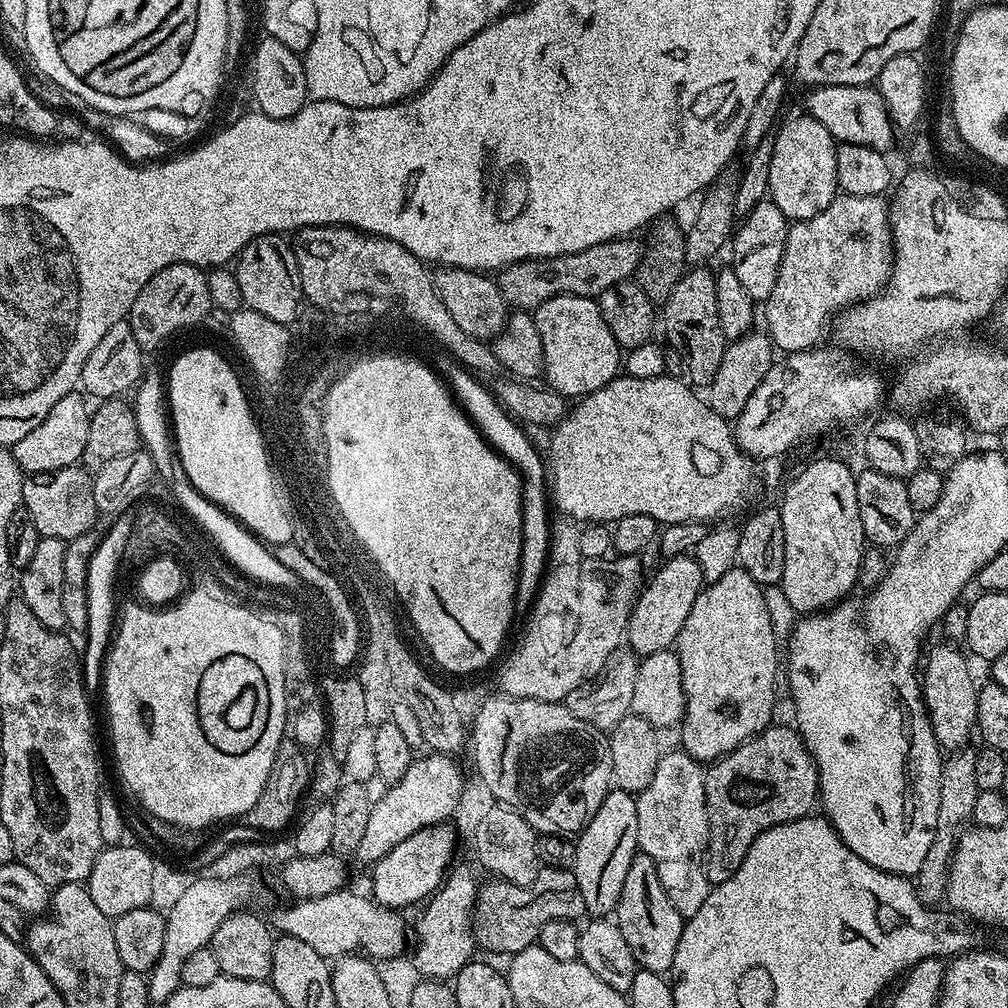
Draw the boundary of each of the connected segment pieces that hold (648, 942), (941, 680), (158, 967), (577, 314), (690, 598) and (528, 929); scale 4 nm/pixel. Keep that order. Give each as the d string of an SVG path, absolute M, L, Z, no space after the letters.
M637 854L630 862L626 882L622 882L622 894L614 913L614 922L622 930L622 938L626 938L626 946L630 946L637 965L651 972L671 973L684 921L685 917L674 910L674 902L666 898L666 890L662 890L662 882L658 882L658 870L654 870L654 862L649 856Z
M943 643L934 645L929 652L927 649L923 657L922 695L924 709L928 711L928 720L934 730L934 738L945 753L951 754L963 749L967 745L964 743L974 736L978 684L977 681L972 681L972 672L964 661L965 653L963 651L960 653L955 643Z
M205 875L205 880L193 879L183 895L164 917L166 939L162 942L162 954L158 962L147 973L149 998L156 1006L163 1006L172 994L182 986L182 965L194 950L202 950L211 945L214 930L226 922L234 913L241 911L260 892L260 884L248 878L220 879L214 875Z
M555 296L542 302L534 315L542 338L542 376L552 391L565 398L583 398L616 379L622 368L622 349L614 334L610 334L610 326L606 326L606 318L602 318L600 305L593 297Z
M692 554L669 556L663 563L656 577L645 583L628 619L626 644L640 658L669 651L675 645L701 588L706 584L699 562Z
M541 867L540 873L529 884L512 884L509 880L499 878L489 879L489 884L479 889L476 894L476 907L474 909L474 935L477 945L488 952L508 952L515 954L526 950L531 944L540 939L542 926L546 922L555 920L576 920L585 915L582 902L582 890L578 890L575 871L567 868Z

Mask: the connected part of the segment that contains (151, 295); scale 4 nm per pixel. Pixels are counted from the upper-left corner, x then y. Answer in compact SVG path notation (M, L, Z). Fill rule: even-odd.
M172 263L154 274L154 277L150 278L146 286L139 291L134 300L134 306L129 312L128 321L140 348L151 352L176 332L202 321L208 312L211 313L211 310L212 302L209 296L207 275L203 269L197 268L194 264Z

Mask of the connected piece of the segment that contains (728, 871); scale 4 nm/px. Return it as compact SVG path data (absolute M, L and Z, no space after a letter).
M769 726L764 731L759 732L754 738L747 740L742 746L738 746L730 754L721 756L705 771L704 781L706 782L706 806L708 807L708 850L704 861L704 873L708 876L709 885L715 886L726 882L726 878L730 878L738 870L738 866L742 866L742 858L746 858L746 854L750 850L750 846L754 846L754 838L758 838L758 834L762 834L766 830L770 830L779 824L785 824L791 820L800 820L803 816L809 815L817 807L818 797L820 795L820 779L818 778L818 770L816 764L812 761L812 756L808 753L808 748L804 744L804 739L796 731L795 727L776 728L777 726Z

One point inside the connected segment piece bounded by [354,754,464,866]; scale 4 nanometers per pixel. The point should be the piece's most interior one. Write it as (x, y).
(429, 792)

